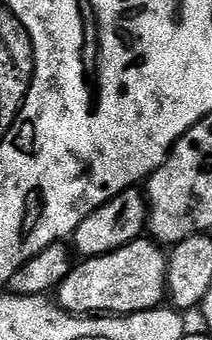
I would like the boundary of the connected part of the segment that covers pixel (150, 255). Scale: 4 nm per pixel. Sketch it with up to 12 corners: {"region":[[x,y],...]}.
{"region":[[143,237],[75,262],[57,306],[135,315],[167,298],[167,258]]}

